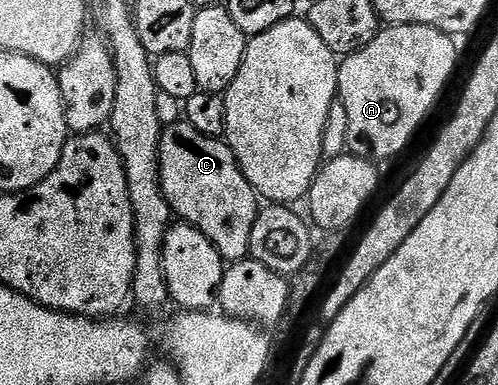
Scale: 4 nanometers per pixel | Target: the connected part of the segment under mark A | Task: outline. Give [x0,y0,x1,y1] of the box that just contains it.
[338,23,456,159]

